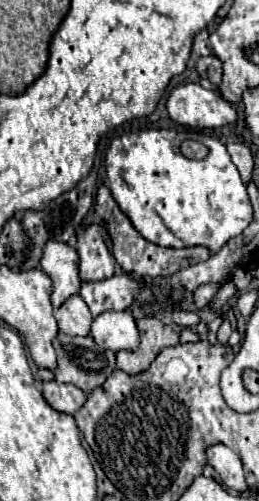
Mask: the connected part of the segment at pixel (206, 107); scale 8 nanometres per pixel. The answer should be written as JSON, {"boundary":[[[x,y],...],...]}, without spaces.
{"boundary":[[[199,83],[177,85],[167,99],[167,111],[175,123],[197,129],[221,129],[227,125],[235,125],[237,121],[235,107],[227,99],[223,99],[223,95],[217,89],[205,89]]]}

